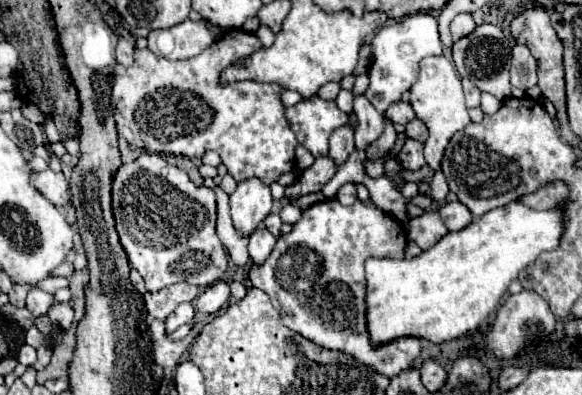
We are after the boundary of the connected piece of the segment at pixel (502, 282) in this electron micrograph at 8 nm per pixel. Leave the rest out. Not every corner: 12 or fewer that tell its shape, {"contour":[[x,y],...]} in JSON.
{"contour":[[510,201],[414,259],[368,259],[376,345],[476,331],[564,235]]}

